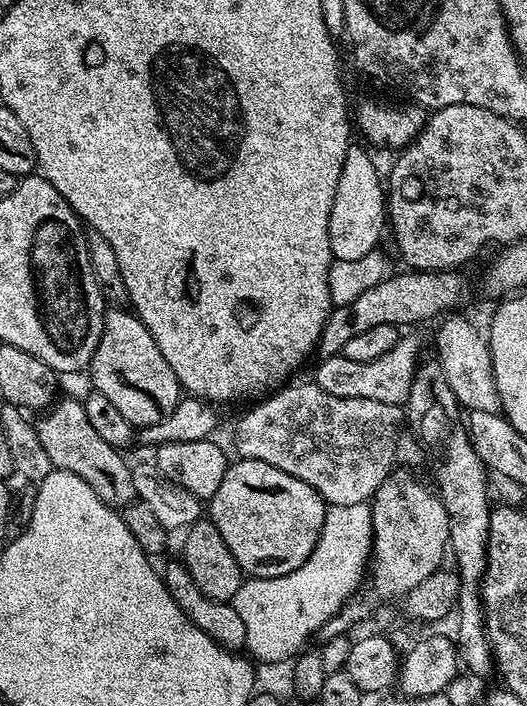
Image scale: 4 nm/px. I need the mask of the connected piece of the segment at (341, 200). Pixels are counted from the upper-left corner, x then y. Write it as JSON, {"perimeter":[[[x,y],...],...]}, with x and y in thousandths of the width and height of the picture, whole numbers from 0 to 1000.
{"perimeter":[[[664,207],[657,229],[649,229],[649,248],[641,251],[641,269],[634,269],[634,292],[622,310],[626,354],[632,368],[672,371],[693,360],[715,356],[721,333],[732,329],[732,261],[725,244],[713,239],[696,208]]]}

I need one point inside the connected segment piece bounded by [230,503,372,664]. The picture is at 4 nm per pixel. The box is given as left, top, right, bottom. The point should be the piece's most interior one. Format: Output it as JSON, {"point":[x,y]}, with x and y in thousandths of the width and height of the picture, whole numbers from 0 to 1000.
{"point":[528,867]}

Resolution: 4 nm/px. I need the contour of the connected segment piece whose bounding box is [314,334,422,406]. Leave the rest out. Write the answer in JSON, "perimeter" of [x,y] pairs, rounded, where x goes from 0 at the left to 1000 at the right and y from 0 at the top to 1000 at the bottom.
{"perimeter":[[[767,473],[748,496],[725,501],[725,507],[710,507],[710,513],[672,513],[651,501],[613,506],[600,521],[596,541],[619,552],[619,558],[634,558],[641,564],[710,564],[710,569],[759,575],[772,568],[782,537],[799,510],[795,484]]]}

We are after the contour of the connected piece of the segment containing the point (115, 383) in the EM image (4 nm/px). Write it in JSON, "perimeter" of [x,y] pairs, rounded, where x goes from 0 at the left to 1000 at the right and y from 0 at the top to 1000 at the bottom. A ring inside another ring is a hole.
{"perimeter":[[[213,433],[199,441],[197,466],[175,503],[173,527],[173,548],[201,558],[201,565],[230,584],[231,592],[239,592],[239,598],[247,598],[260,608],[307,598],[317,589],[330,586],[338,569],[345,565],[345,551],[330,524],[323,524],[323,513],[307,507],[307,496],[300,496],[292,479],[285,479],[285,467],[277,467],[256,442],[235,433]]]}

